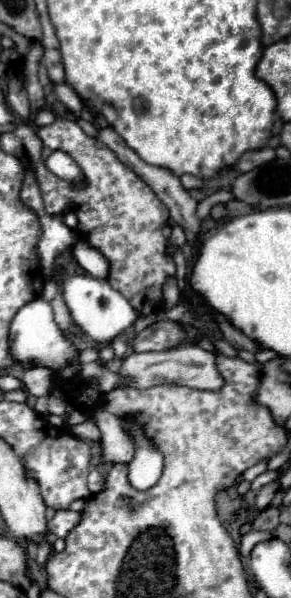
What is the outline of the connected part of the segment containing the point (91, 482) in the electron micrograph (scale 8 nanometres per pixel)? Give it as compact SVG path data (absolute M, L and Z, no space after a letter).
M92 470L90 476L88 476L88 488L92 494L100 492L104 488L104 476L98 472L98 470Z

